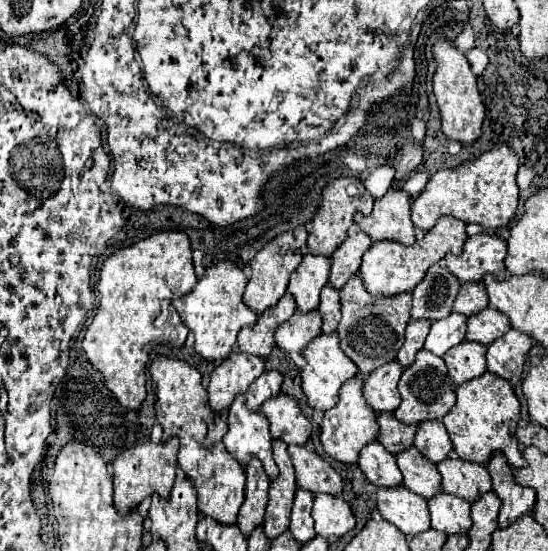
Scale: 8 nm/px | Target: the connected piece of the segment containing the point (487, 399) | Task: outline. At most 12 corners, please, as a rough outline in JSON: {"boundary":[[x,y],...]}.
{"boundary":[[495,373],[455,389],[443,417],[461,459],[523,465],[519,399]]}

